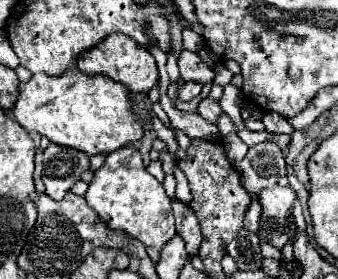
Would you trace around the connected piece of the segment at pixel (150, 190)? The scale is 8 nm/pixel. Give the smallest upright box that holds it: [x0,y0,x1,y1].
[85,147,175,263]

